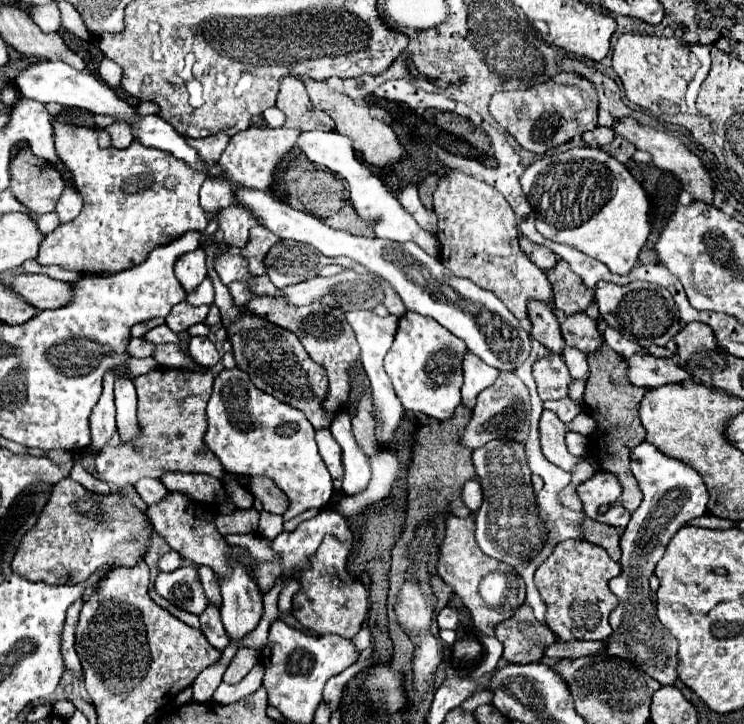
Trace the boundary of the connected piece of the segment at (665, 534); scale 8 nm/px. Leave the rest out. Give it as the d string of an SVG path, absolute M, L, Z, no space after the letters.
M648 441L630 449L630 467L644 501L632 513L632 519L620 537L622 573L608 583L610 591L618 597L618 607L610 613L614 631L606 639L604 653L622 657L662 685L674 685L678 679L678 639L658 621L648 579L654 575L654 567L664 557L676 531L688 525L688 521L704 515L708 491L702 481L694 481L694 471L688 465L670 465L670 459Z

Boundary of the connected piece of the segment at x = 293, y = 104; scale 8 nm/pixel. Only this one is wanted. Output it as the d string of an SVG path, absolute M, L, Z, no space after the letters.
M294 75L282 77L276 107L286 113L284 127L298 127L302 131L312 131L312 129L332 131L334 129L334 121L330 119L330 115L326 115L320 109L314 109L302 81Z

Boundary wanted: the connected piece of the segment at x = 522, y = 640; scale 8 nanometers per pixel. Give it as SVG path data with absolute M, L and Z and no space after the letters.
M522 605L512 619L500 623L494 633L504 645L504 659L508 663L536 663L542 657L542 651L552 645L554 633L538 623L532 615L530 605Z

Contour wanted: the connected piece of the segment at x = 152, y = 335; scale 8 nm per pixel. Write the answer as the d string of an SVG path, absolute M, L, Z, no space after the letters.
M158 325L158 327L150 329L150 331L146 331L144 339L152 341L152 343L178 343L178 345L182 345L184 353L188 353L188 339L190 337L186 333L176 335L174 331L168 329L168 325Z

